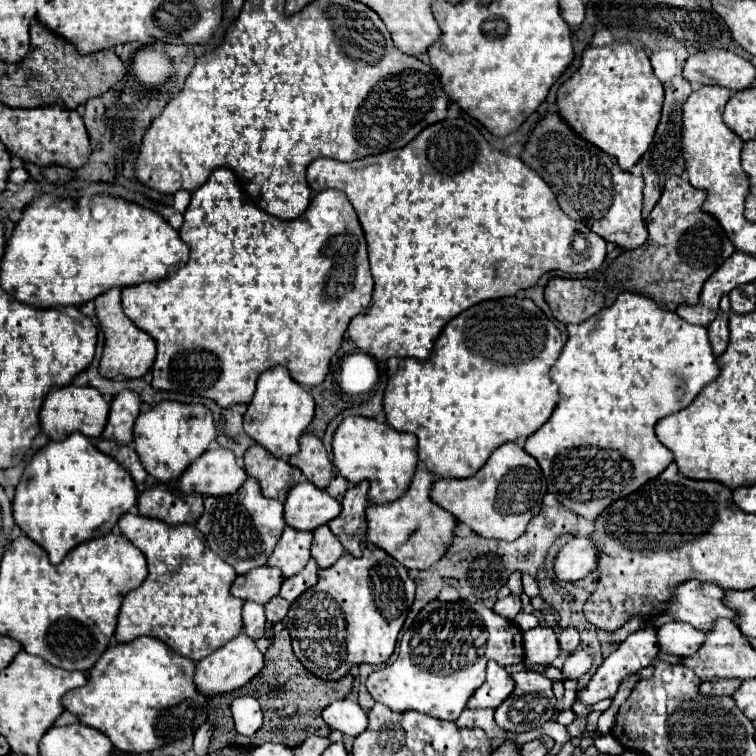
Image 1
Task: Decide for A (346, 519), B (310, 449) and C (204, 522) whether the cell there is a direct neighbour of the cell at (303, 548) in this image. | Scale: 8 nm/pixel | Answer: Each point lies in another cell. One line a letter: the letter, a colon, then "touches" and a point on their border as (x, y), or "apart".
A: apart
B: apart
C: touches (275, 545)

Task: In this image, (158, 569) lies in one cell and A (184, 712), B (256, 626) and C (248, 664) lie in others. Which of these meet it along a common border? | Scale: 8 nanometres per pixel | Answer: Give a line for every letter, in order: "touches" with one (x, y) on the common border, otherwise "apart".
A: touches (159, 640)
B: touches (241, 616)
C: touches (219, 647)

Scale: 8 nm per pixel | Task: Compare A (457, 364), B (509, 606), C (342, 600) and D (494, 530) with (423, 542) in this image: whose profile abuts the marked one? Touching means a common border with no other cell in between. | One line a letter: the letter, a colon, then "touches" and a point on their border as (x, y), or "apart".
A: touches (428, 470)
B: apart
C: touches (389, 554)
D: touches (439, 503)

